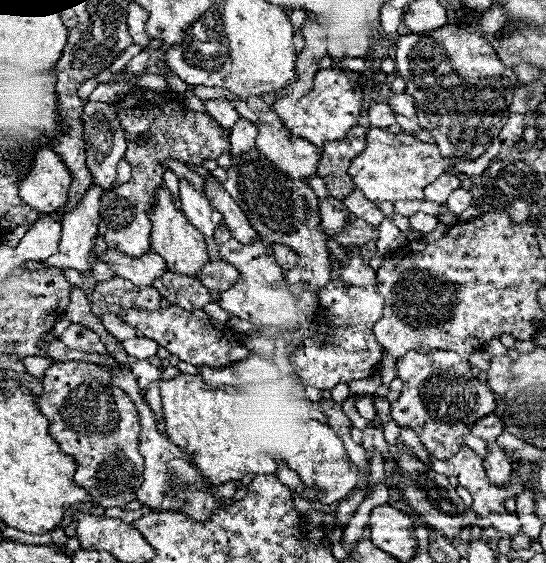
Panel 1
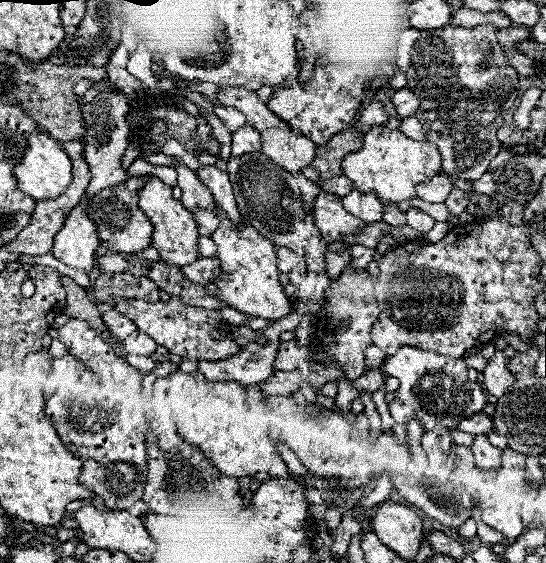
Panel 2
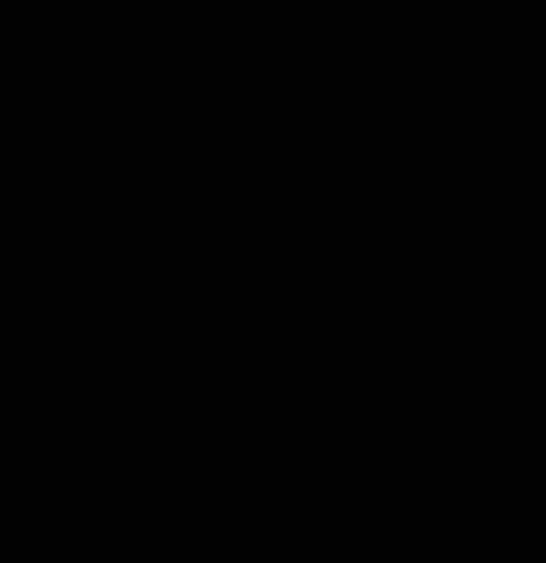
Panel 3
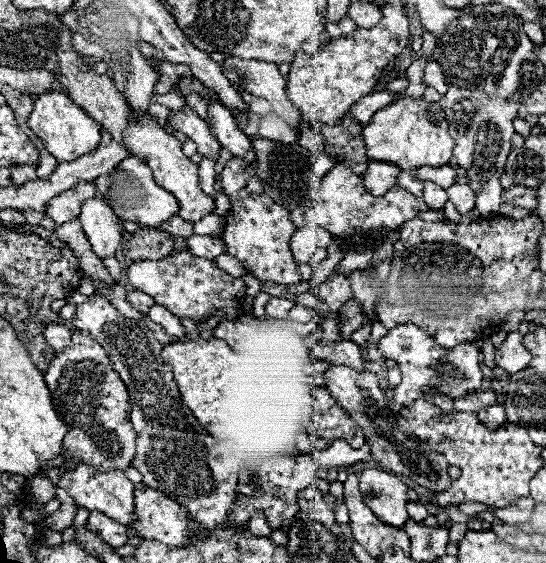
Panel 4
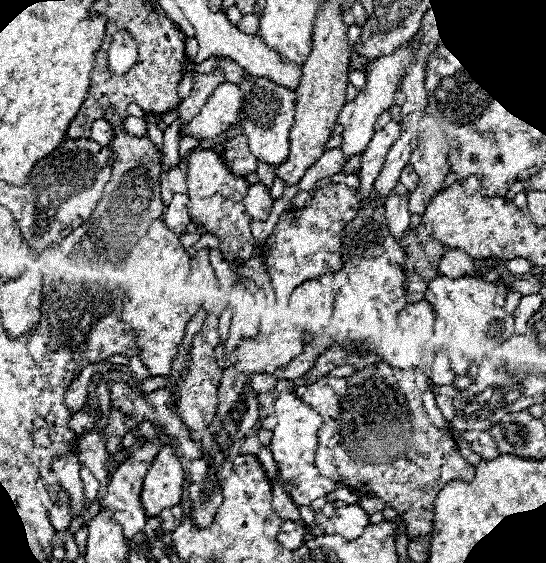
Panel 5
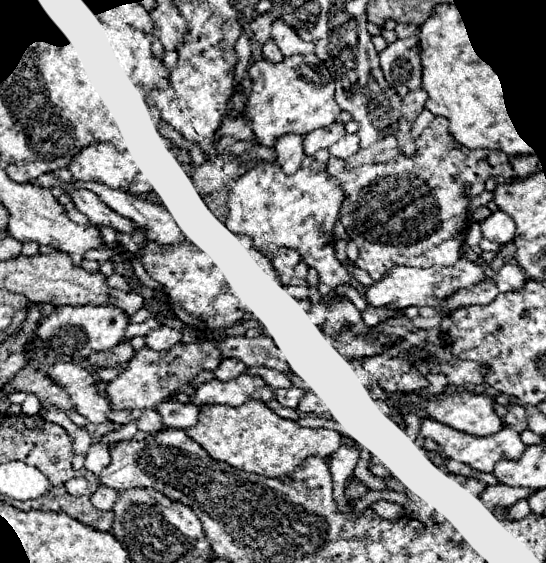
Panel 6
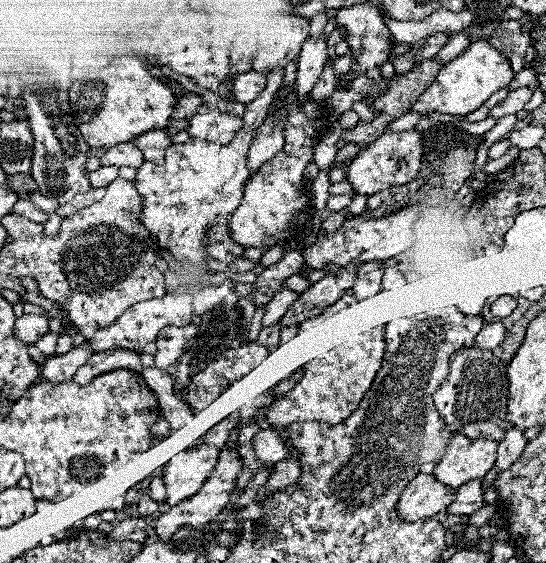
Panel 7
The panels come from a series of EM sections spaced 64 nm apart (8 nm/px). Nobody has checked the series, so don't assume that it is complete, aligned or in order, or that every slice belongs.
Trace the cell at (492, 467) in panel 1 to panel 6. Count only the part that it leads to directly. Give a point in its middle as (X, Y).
(511, 278)

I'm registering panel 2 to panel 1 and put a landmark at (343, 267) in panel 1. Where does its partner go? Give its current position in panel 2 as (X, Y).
(341, 266)

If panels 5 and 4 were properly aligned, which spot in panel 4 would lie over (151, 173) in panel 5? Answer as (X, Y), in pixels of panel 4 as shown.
(121, 321)

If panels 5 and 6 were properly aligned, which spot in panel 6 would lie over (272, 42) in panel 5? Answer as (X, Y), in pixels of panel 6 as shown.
(2, 331)

